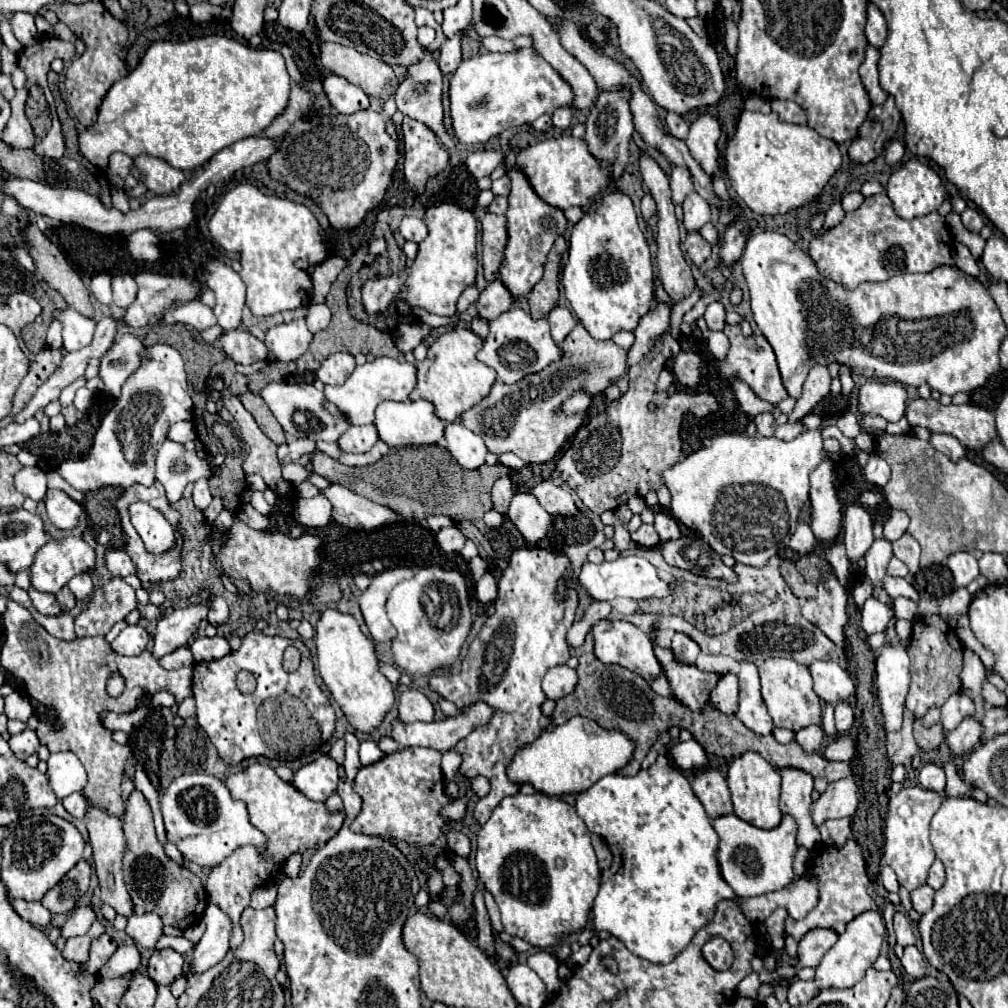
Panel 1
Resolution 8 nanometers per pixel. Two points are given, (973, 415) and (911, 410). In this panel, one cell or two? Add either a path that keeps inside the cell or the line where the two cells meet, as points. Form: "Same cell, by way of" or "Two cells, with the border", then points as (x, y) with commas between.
Same cell, by way of (942, 417)

